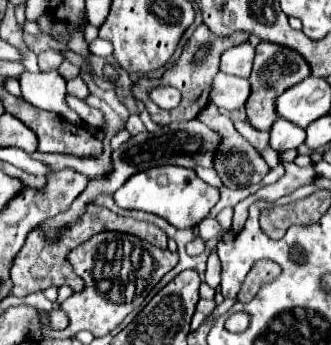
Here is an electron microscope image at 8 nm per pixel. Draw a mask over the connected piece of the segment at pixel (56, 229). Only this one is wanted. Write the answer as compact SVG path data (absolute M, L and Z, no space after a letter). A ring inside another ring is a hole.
M189 120L189 122L173 122L167 124L155 132L141 132L137 136L131 136L125 144L121 144L117 150L113 150L111 154L111 172L107 172L105 176L97 176L89 182L89 186L73 200L73 204L65 210L59 212L57 216L53 216L51 220L45 220L43 224L39 224L37 228L41 230L41 234L45 236L47 242L57 244L61 240L63 230L71 228L71 224L75 224L75 220L79 216L83 216L87 204L95 202L97 196L107 194L107 192L115 192L117 188L121 188L125 184L125 180L129 180L129 176L153 168L153 166L163 166L163 164L171 164L171 166L183 166L183 168L195 168L195 166L203 166L203 168L213 168L213 160L215 160L215 152L219 150L219 132L211 130L209 126L205 126L201 120Z

